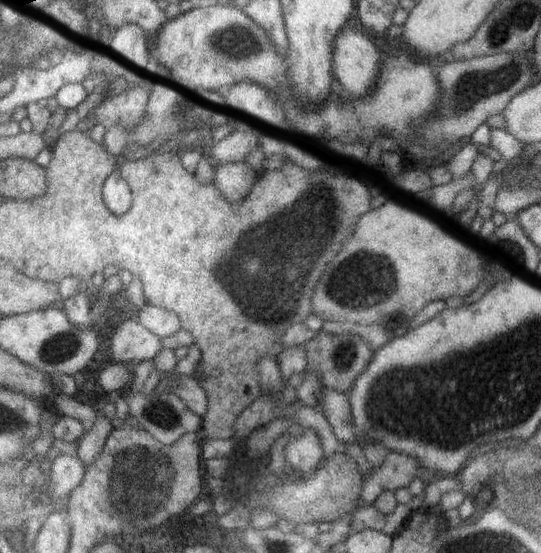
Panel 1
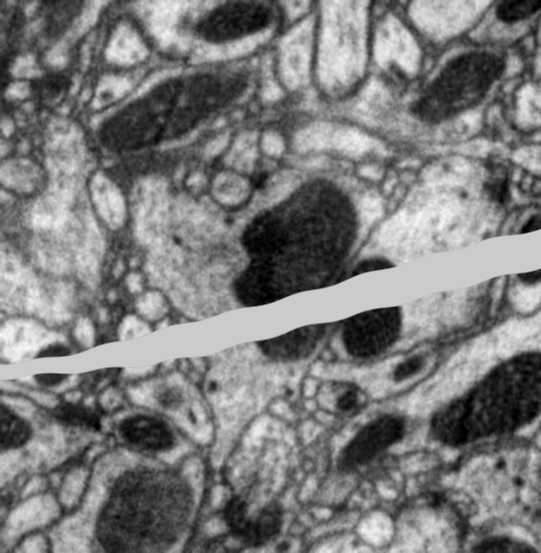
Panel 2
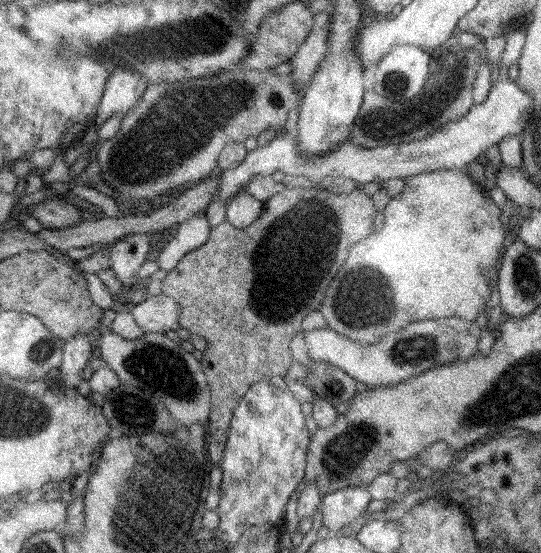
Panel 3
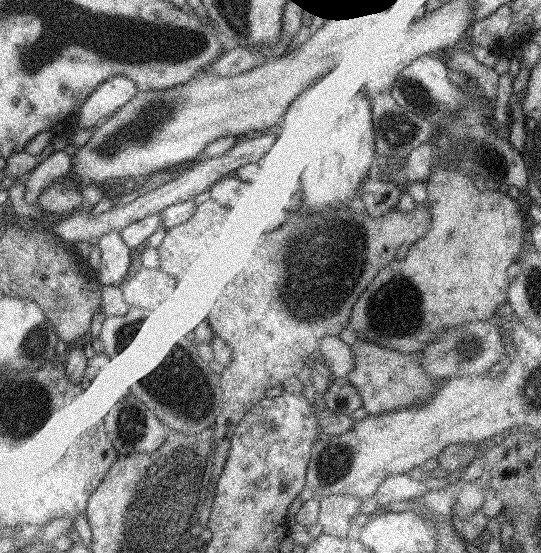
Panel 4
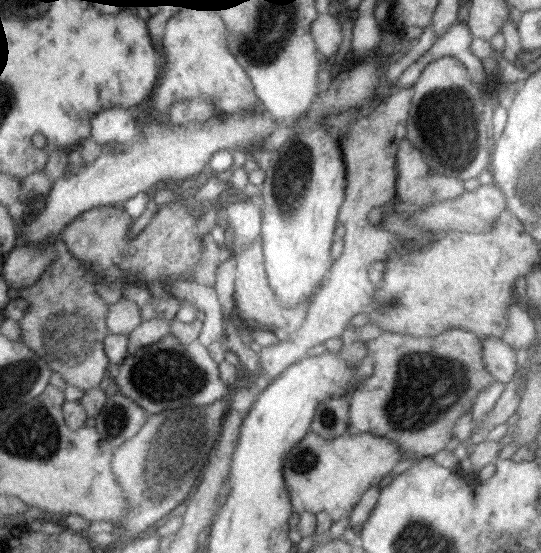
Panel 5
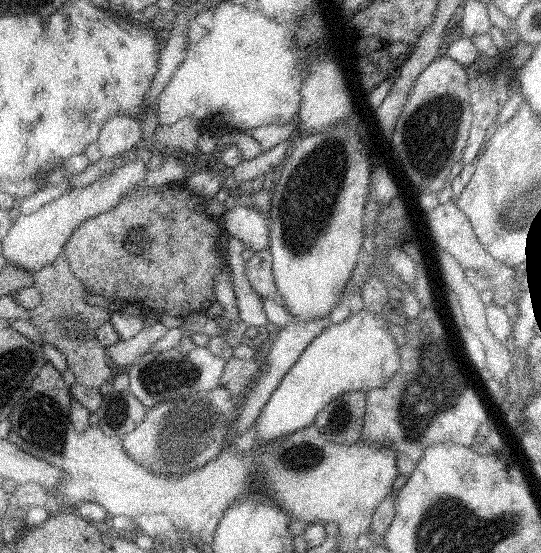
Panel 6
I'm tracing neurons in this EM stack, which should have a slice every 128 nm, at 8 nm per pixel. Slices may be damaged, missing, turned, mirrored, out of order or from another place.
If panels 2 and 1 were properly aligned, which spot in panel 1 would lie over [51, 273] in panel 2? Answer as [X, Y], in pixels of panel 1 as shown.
[51, 274]

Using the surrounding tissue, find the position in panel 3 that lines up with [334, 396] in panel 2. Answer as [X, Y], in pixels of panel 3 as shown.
[321, 376]

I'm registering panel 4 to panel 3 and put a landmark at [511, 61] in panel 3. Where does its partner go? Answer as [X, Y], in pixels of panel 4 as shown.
[525, 74]

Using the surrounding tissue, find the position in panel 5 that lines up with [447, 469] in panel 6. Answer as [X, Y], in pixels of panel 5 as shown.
[421, 476]

